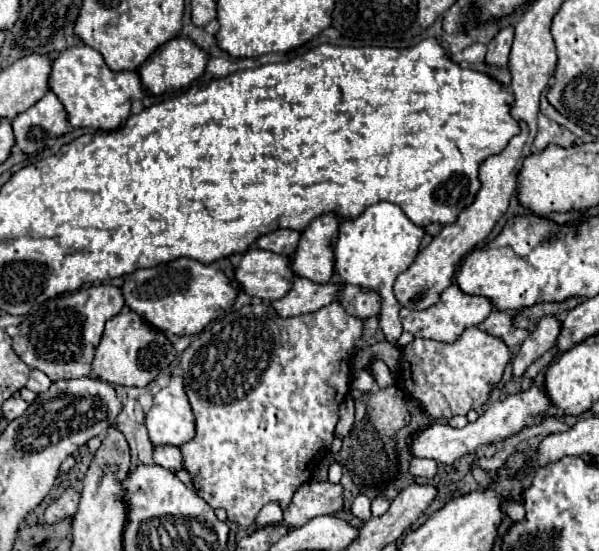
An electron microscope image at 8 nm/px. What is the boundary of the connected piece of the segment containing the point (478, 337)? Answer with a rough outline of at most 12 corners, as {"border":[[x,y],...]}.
{"border":[[468,327],[414,339],[396,383],[432,419],[482,407],[510,351]]}

